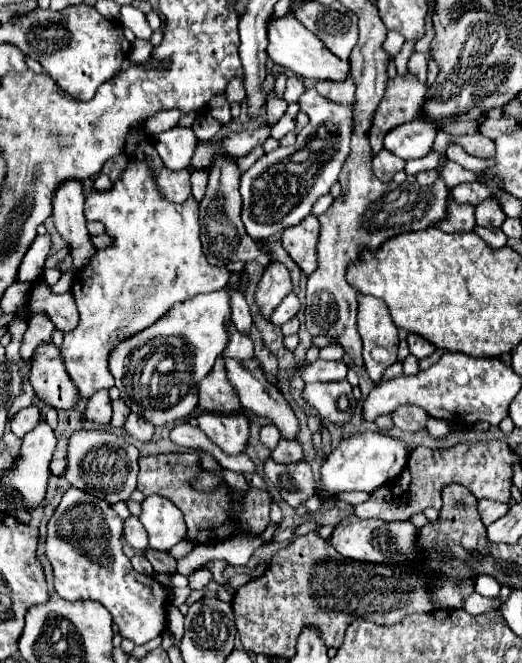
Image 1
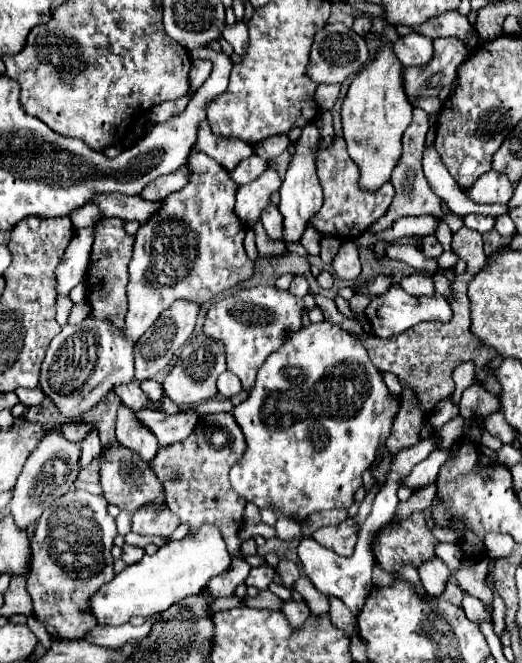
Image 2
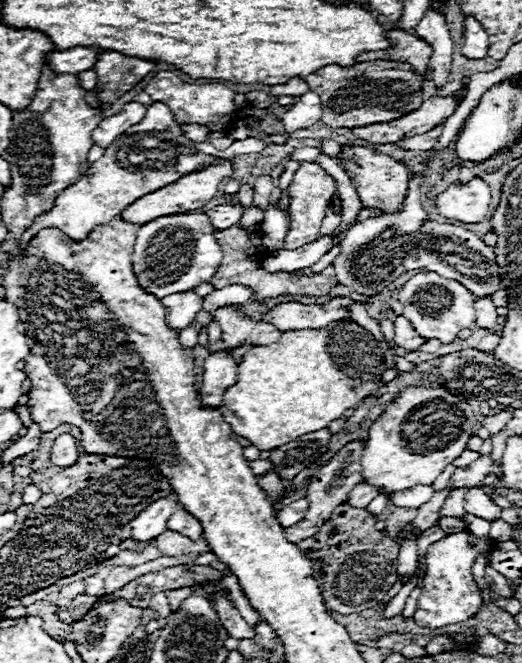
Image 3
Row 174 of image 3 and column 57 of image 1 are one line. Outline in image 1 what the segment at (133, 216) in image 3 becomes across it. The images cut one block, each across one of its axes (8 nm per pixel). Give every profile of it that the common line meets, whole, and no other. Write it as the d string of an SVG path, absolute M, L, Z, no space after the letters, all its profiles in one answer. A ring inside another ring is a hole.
M80 180L62 182L52 196L52 216L58 234L72 246L74 272L90 262L90 256L96 254L96 248L90 242L84 218L84 194Z

